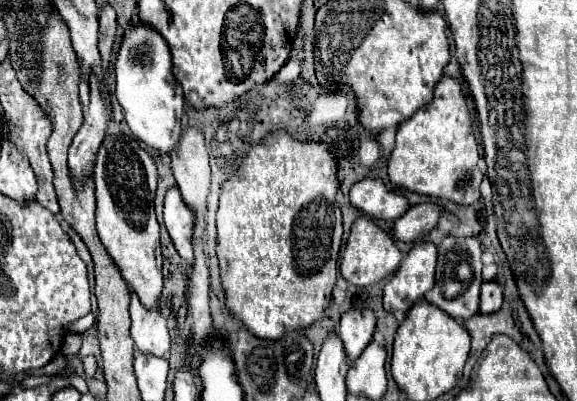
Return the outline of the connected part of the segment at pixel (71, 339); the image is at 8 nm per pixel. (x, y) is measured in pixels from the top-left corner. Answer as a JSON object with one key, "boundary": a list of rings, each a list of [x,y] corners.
{"boundary":[[[71,333],[65,336],[61,353],[66,358],[75,357],[82,345],[82,334]]]}

